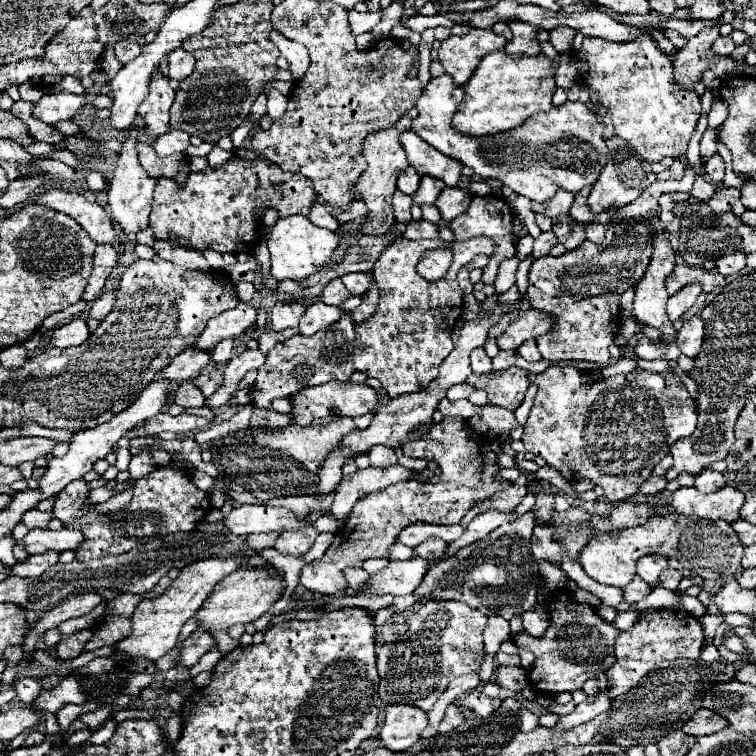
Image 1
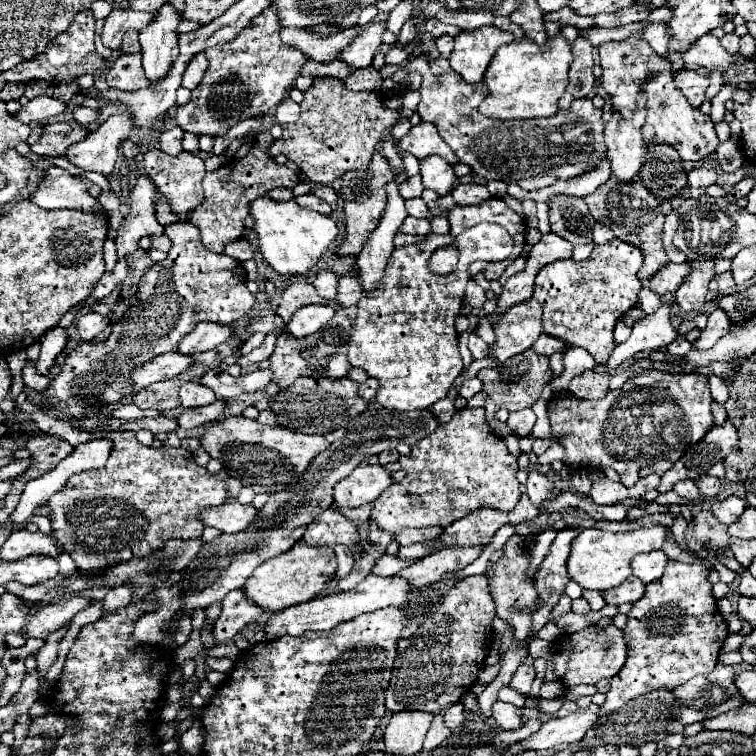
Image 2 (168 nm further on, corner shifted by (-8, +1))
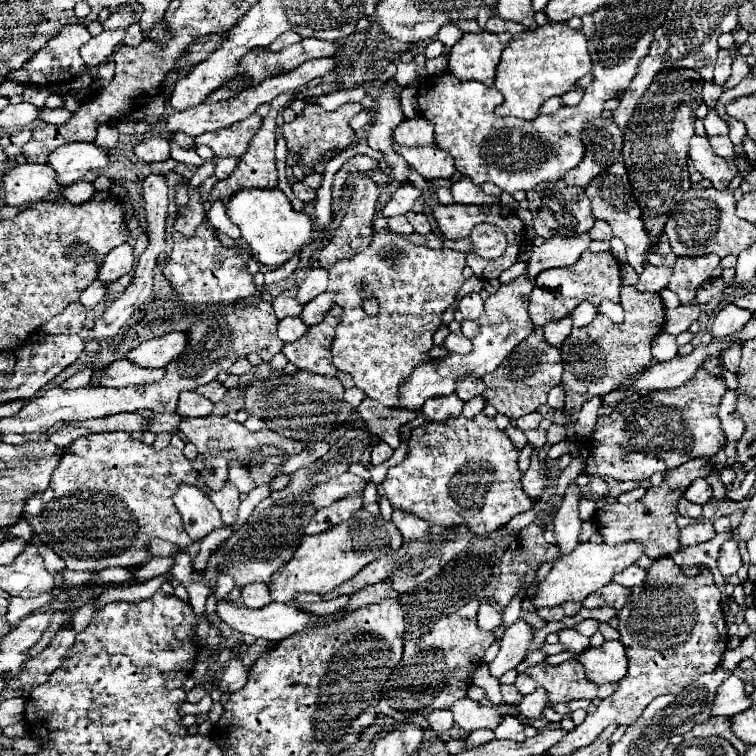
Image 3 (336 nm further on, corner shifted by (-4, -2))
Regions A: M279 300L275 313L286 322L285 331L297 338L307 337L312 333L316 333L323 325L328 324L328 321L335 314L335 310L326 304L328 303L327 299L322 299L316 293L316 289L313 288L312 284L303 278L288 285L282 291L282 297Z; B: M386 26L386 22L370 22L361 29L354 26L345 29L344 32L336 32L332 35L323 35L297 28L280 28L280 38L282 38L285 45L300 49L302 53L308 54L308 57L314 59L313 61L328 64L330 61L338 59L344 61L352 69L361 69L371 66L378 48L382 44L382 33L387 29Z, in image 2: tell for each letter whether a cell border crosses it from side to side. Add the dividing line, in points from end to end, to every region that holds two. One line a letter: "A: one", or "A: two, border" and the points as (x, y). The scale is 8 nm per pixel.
A: two, border (327, 304), (307, 304), (298, 308), (287, 322)
B: two, border (360, 29), (358, 34), (337, 58)

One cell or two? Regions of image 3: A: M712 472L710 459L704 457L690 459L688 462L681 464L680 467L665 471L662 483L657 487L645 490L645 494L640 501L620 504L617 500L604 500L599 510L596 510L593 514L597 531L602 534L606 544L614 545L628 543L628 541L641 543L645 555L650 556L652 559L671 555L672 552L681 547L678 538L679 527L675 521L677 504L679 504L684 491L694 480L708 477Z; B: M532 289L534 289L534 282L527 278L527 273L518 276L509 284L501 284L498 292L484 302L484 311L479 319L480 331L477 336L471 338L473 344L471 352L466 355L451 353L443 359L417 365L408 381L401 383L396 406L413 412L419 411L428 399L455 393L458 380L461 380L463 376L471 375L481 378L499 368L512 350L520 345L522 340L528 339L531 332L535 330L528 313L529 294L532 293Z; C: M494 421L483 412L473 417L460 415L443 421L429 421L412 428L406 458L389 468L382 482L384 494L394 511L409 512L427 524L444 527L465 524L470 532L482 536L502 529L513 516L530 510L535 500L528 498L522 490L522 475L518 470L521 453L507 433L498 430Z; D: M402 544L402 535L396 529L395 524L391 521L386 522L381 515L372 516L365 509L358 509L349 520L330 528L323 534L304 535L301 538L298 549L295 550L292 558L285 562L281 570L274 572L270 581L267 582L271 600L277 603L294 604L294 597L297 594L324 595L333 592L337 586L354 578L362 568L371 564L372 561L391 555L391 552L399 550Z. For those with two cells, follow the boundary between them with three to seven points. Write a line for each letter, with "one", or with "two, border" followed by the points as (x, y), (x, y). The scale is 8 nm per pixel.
A: one
B: one
C: one
D: one

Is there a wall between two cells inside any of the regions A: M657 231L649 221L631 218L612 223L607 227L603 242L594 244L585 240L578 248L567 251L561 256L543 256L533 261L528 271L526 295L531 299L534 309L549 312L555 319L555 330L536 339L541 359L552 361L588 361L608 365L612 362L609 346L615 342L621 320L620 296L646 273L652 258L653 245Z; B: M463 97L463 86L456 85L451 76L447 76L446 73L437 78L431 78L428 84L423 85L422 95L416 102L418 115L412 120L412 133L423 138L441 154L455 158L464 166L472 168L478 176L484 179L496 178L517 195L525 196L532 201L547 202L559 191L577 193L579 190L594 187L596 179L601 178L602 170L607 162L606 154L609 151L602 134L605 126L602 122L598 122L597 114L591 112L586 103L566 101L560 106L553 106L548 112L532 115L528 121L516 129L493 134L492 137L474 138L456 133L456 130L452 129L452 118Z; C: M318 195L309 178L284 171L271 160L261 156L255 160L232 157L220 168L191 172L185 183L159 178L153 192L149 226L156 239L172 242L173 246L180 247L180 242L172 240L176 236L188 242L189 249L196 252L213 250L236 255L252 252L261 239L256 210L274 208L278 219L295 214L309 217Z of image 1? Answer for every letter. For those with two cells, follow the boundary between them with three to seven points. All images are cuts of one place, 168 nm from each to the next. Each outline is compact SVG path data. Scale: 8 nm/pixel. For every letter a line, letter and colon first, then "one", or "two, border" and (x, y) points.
A: one
B: one
C: one

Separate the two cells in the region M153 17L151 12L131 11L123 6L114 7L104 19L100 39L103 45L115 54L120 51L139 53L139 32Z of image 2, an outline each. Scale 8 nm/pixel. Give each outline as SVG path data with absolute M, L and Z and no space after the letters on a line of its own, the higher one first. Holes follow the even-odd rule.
M123 6L114 7L104 19L100 39L115 54L120 52L123 35L128 31L140 32L154 17L151 12L131 11Z
M131 30L125 33L125 35L123 35L120 51L128 53L141 52L141 46L139 43L139 32Z

